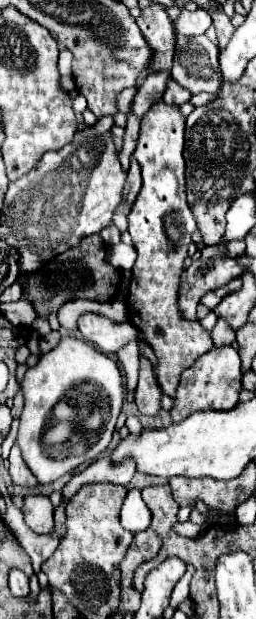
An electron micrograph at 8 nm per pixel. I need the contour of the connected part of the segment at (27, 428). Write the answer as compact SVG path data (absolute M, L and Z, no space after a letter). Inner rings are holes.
M73 335L61 337L55 349L41 355L37 365L29 367L25 371L25 377L21 381L21 391L23 391L25 405L23 405L23 413L21 413L21 419L19 419L17 445L21 447L21 453L23 453L23 459L25 459L27 467L31 469L31 473L37 477L37 481L41 485L53 483L55 479L67 475L69 471L83 465L85 461L97 459L107 449L107 445L111 443L111 435L115 431L115 421L117 421L117 417L121 413L123 397L125 397L125 393L123 393L123 377L121 377L121 371L119 371L117 363L113 359L109 359L105 353L97 351L87 341L81 341L81 339L73 337ZM83 381L97 385L97 389L105 391L105 397L109 397L111 415L109 415L109 421L107 421L107 429L105 429L105 433L101 433L101 437L97 437L97 441L93 441L93 445L89 445L89 449L85 449L85 453L81 453L81 457L45 457L45 449L41 449L41 433L43 433L47 415L51 413L55 403L61 397L65 397L69 387L79 385Z

